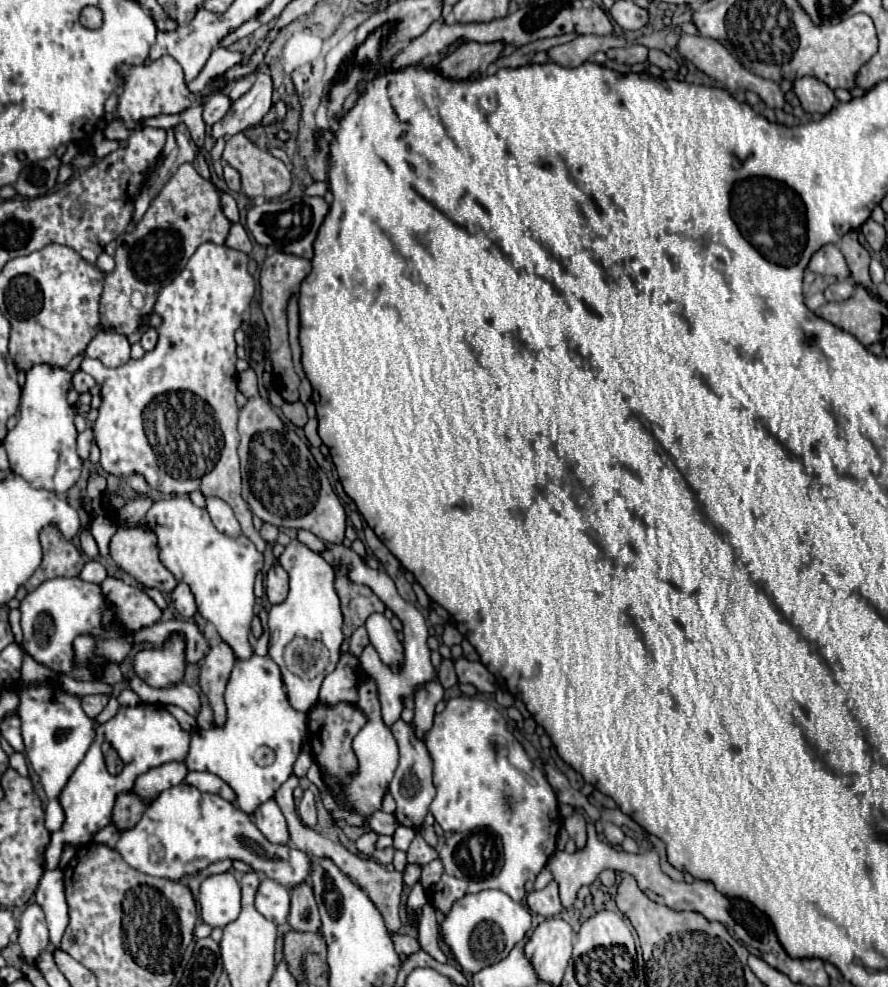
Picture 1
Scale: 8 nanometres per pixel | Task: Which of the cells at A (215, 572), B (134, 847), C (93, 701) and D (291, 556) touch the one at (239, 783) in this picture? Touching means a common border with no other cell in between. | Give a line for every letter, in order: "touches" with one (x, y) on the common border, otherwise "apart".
A: touches (245, 659)
B: touches (242, 809)
C: apart
D: touches (284, 686)

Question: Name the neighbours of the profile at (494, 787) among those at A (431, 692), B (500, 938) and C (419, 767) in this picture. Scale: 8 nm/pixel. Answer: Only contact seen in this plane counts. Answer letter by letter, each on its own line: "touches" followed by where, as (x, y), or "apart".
A: touches (430, 727)
B: touches (486, 889)
C: touches (432, 772)

